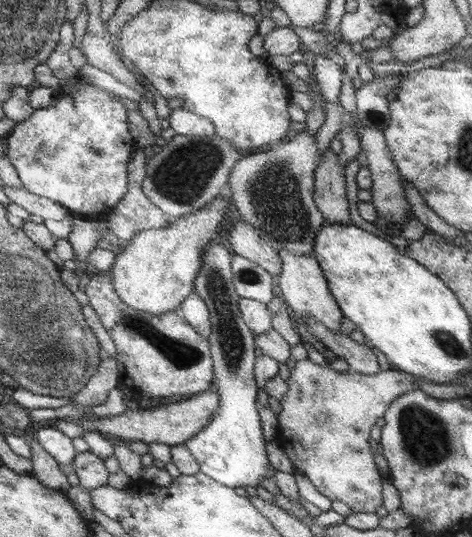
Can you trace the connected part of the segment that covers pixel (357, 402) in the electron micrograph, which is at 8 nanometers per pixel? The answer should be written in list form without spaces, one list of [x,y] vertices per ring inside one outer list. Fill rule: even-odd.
[[[309,358],[299,360],[288,378],[288,392],[279,400],[282,411],[277,419],[280,421],[278,443],[289,456],[295,470],[307,476],[318,492],[332,501],[341,500],[354,513],[375,513],[382,506],[382,480],[368,444],[370,430],[398,397],[410,392],[410,389],[418,389],[416,377],[426,380],[395,367],[391,369],[386,366],[376,374],[362,374],[350,368],[344,372],[337,371],[329,364],[318,365]]]

